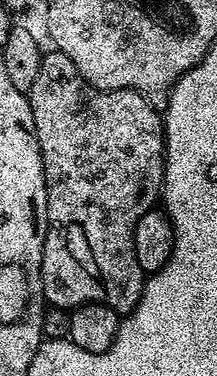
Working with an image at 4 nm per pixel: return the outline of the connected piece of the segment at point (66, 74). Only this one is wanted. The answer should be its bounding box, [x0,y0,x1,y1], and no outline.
[26,48,164,316]

